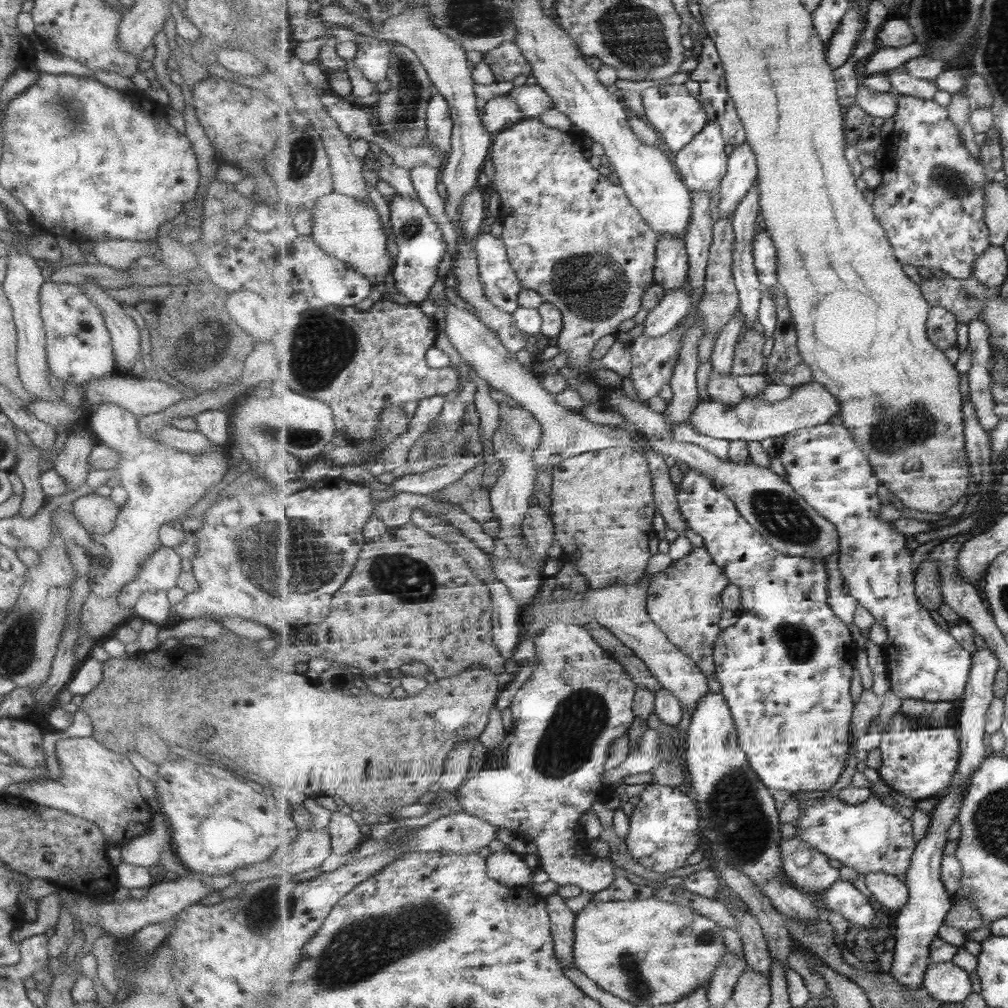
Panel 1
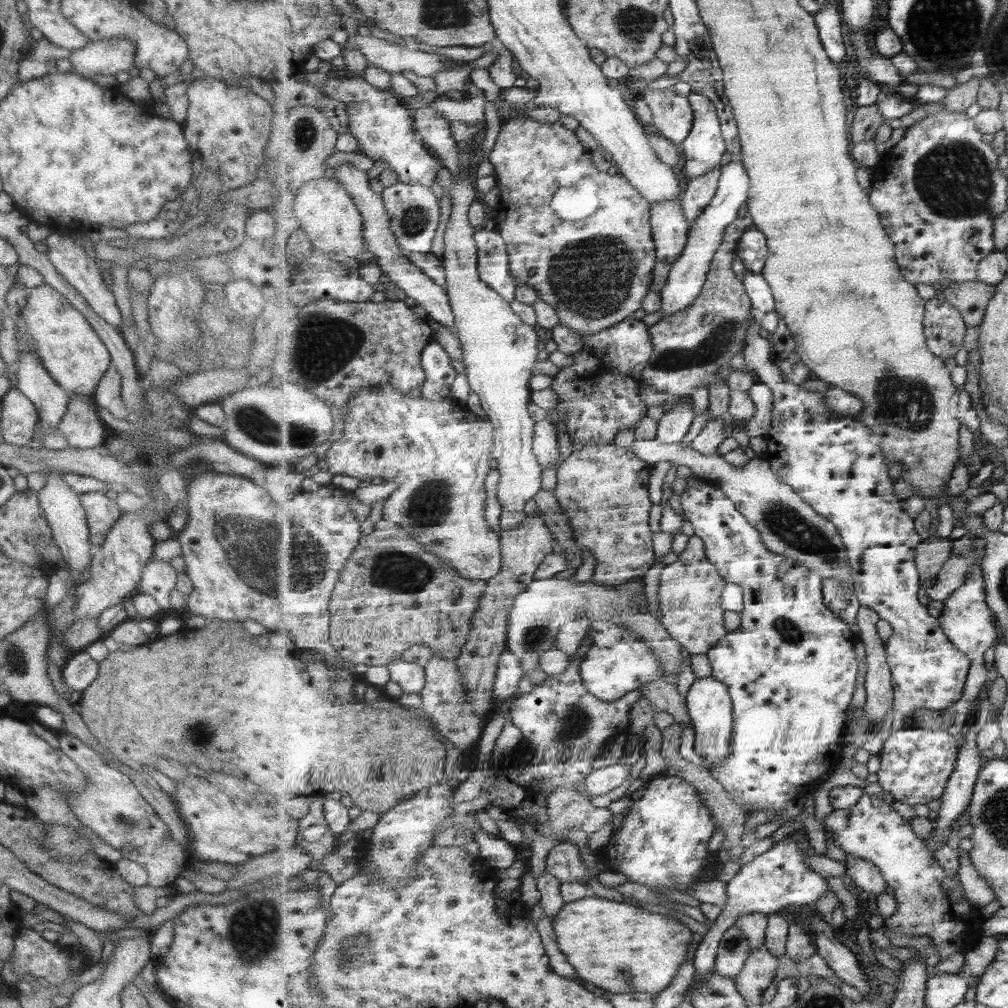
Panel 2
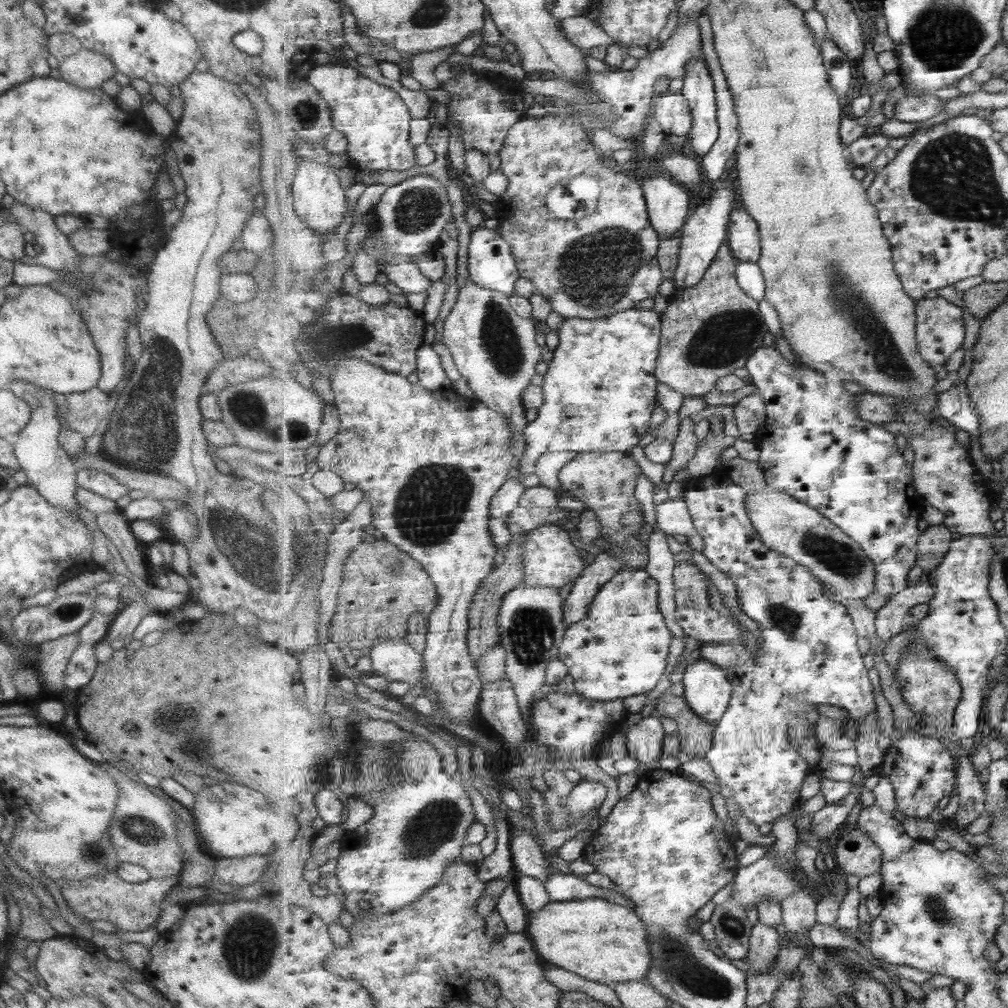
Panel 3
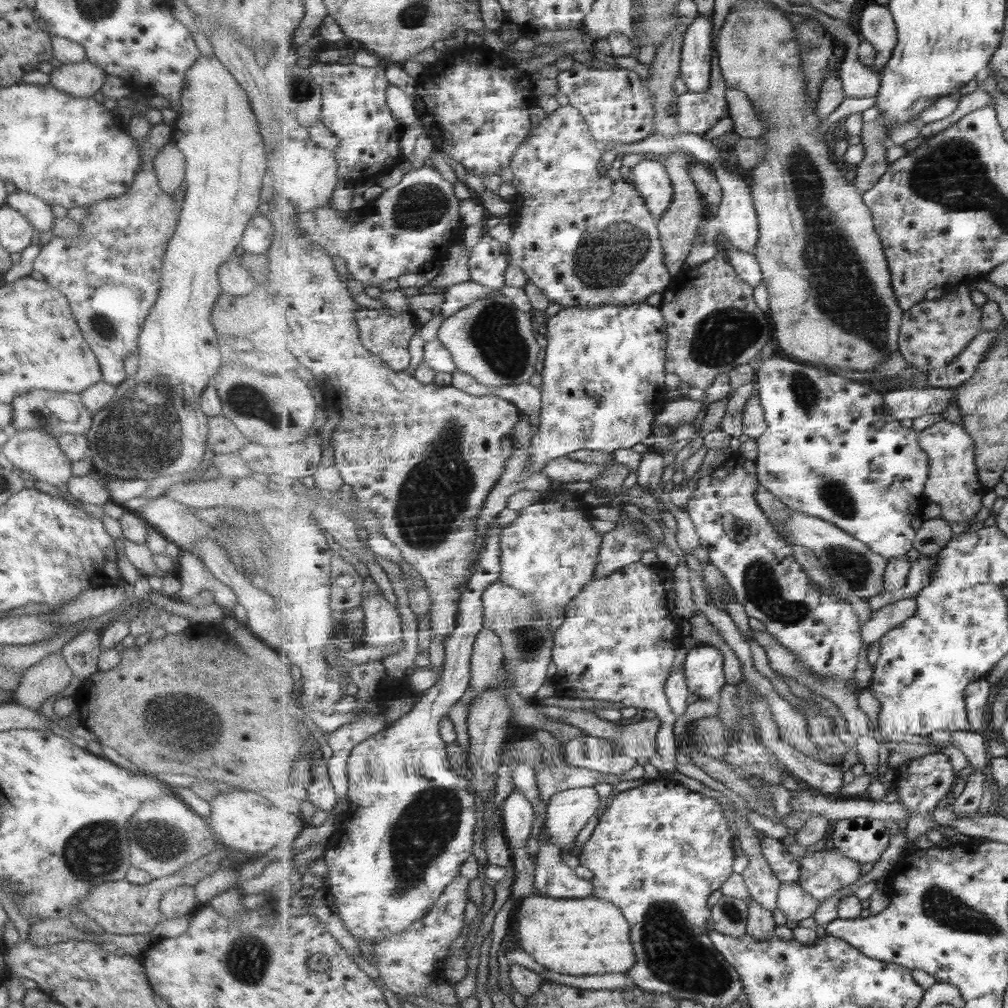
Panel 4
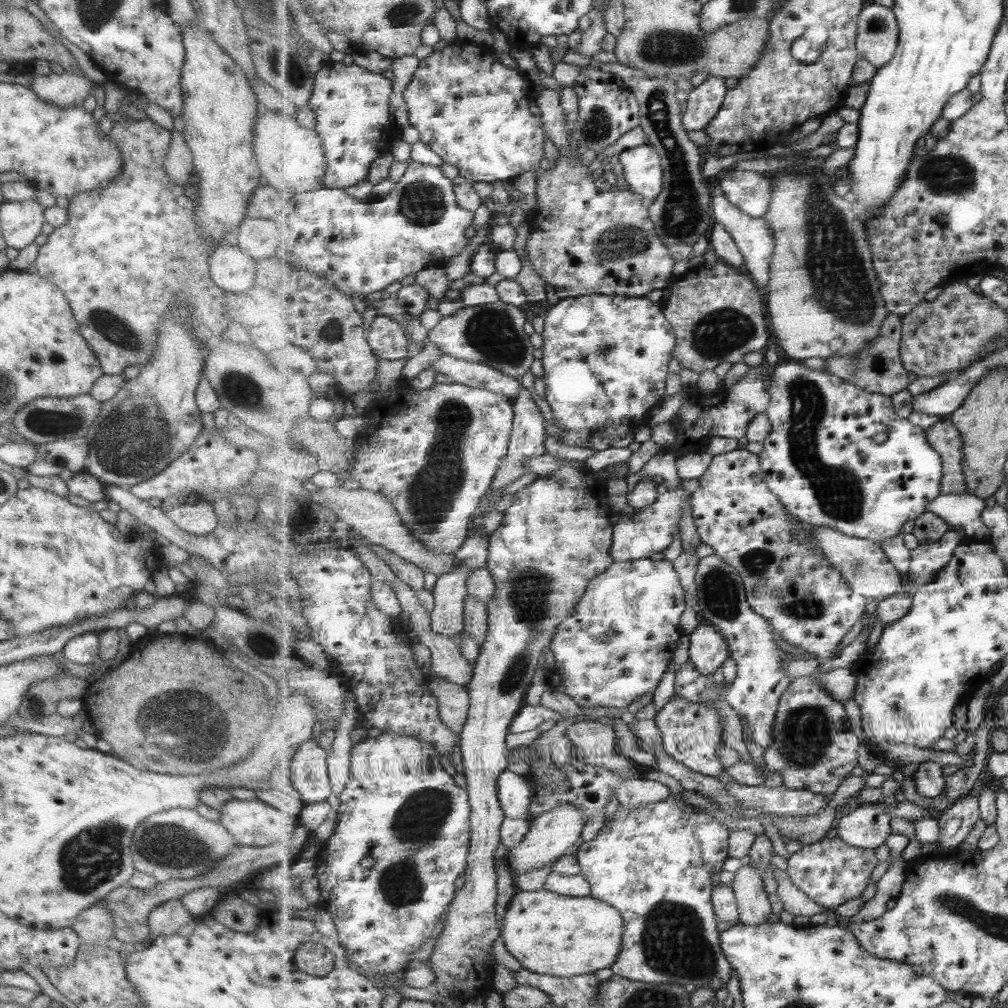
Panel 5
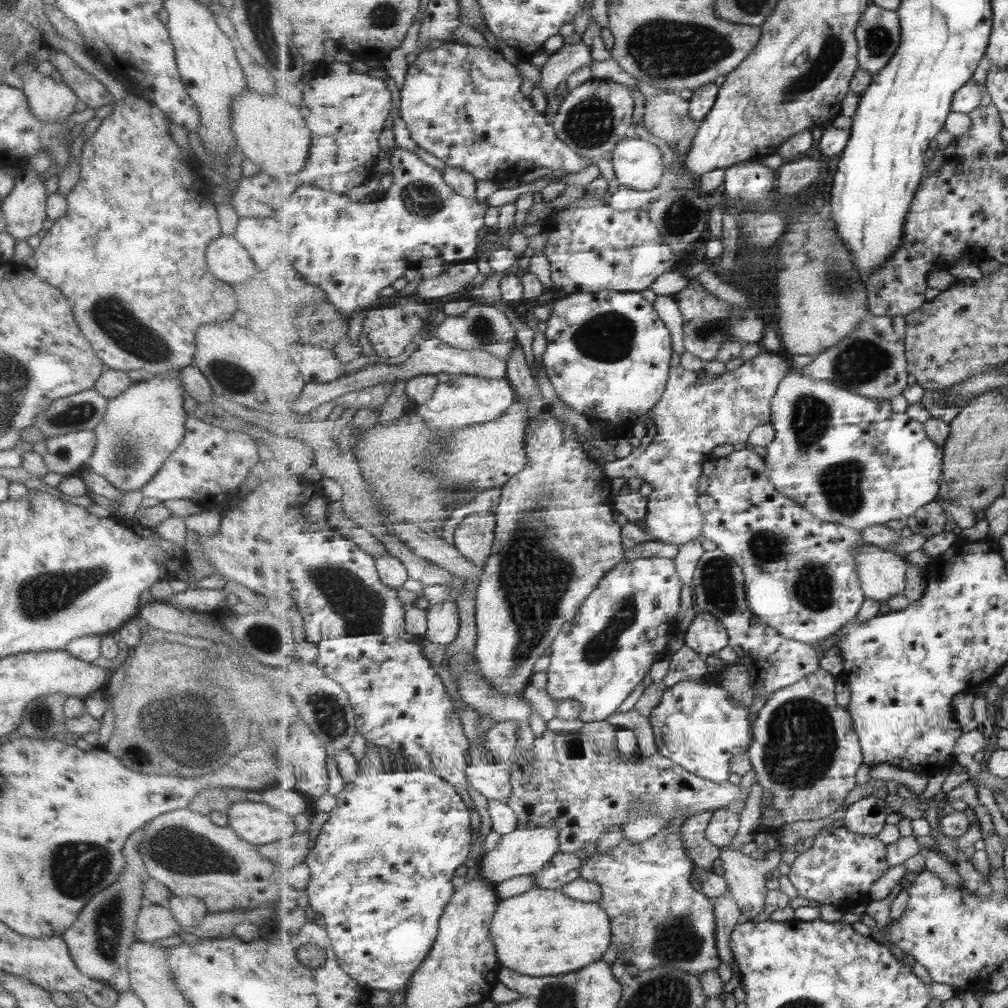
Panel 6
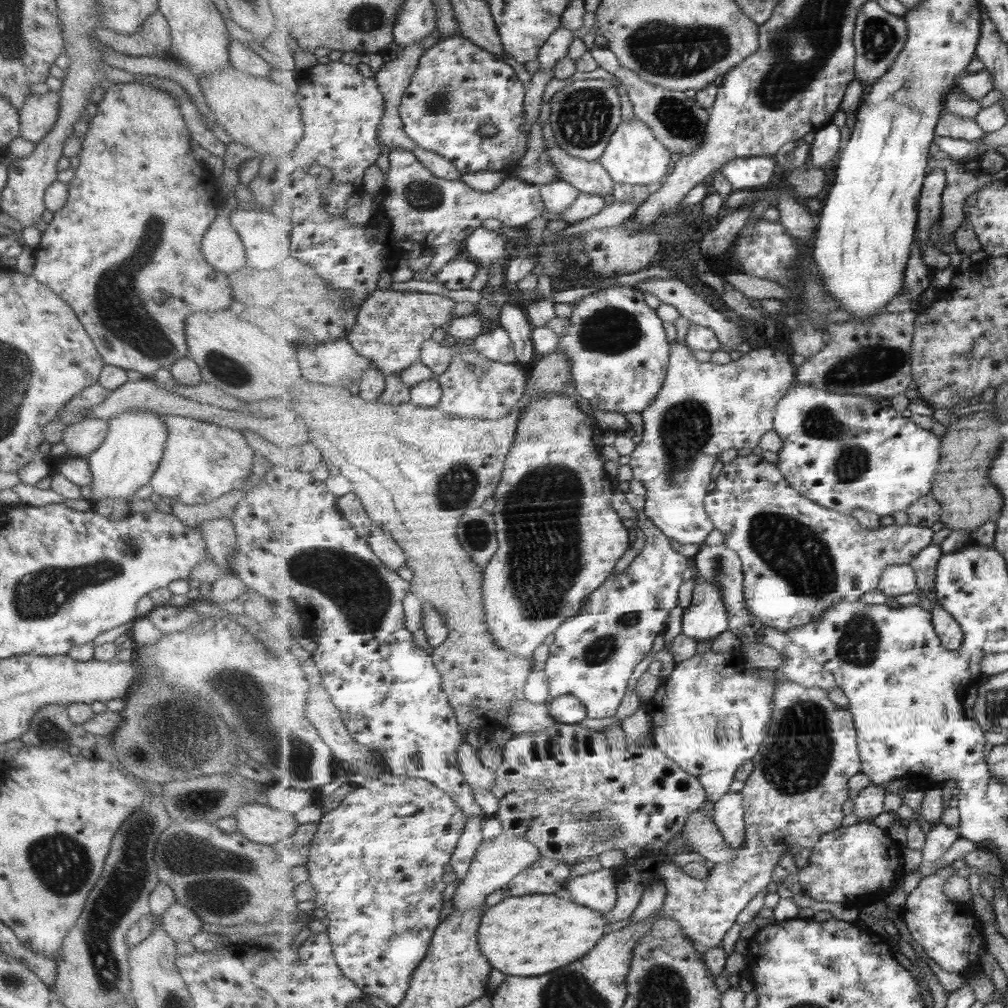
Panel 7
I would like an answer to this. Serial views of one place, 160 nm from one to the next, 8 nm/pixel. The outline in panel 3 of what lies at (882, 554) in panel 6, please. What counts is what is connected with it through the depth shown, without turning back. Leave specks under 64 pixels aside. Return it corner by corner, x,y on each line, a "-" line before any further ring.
769,485
756,492
748,492
746,509
767,548
783,553
789,558
794,558
799,564
807,566
819,580
831,588
835,595
841,595
845,600
848,598
865,600
875,594
876,562
871,561
862,547
850,535
845,534
840,526
831,522
830,518
791,496

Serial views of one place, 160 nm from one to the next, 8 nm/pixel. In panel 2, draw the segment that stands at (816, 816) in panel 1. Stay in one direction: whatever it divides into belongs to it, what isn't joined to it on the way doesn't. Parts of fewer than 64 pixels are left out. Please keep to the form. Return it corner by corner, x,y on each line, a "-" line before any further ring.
865,792
864,795
859,799
859,802
855,806
852,806
851,808
848,808
845,810
834,809
829,815
827,815
827,819
825,819
825,823
823,823
823,826
825,826
825,832
827,832
828,834
831,834
831,836
833,836
833,840
835,841
835,845
838,845
845,852
845,854
847,856
855,855
856,857
866,858
867,860
874,862
882,870
883,877
885,877
885,879
887,880
887,887
891,888
891,890
893,891
893,895
895,895
895,899
897,900
897,903
898,903
898,908
897,908
896,912
885,921
887,931
891,931
891,933
901,933
901,934
904,934
907,936
911,936
911,935
912,936
913,935
915,935
915,936
930,936
933,940
933,942
931,942
930,946
935,947
935,949
937,949
937,951
939,951
939,957
941,957
941,961
947,960
947,958
949,958
949,956
953,956
953,954
955,954
955,952
965,954
965,952
967,952
967,950
970,948
971,944
977,939
977,937
982,936
983,927
984,927
984,924
986,921
983,918
983,914
981,914
981,910
979,910
978,907
973,906
973,904
971,904
971,902
969,902
969,900
967,900
966,895
963,894
963,886
961,886
961,880
959,878
960,875
955,875
955,878
953,878
953,875
950,875
948,873
948,871
958,871
958,870
947,870
942,865
942,863
940,863
938,861
938,859
936,859
934,857
934,852
931,850
931,847
927,844
927,842
923,839
921,840
921,839
917,838
917,834
915,834
915,832
913,832
913,826
911,826
910,821
907,821
905,818
903,818
903,816
901,816
901,814
899,814
899,812
895,812
895,810
893,810
893,806
887,804
887,802
885,802
885,800
881,799
881,796
871,795
871,794
867,794

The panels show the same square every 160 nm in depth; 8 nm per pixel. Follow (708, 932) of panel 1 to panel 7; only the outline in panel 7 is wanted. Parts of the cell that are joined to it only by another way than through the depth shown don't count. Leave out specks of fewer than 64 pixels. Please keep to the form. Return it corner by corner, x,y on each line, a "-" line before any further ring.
565,895
507,897
483,914
478,932
479,949
495,970
511,976
543,976
590,954
608,926
601,912
572,902

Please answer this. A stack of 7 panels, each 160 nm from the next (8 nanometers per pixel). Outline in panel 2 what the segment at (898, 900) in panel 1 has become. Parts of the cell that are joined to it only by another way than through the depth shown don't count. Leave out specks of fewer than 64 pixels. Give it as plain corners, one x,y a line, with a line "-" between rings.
855,855
846,856
848,876
863,890
874,897
883,894
887,888
887,880
883,877
882,870
870,860

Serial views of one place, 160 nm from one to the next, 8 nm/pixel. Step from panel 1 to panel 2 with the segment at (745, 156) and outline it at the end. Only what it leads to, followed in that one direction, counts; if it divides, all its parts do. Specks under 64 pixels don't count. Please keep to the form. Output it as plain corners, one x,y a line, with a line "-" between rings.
740,156
733,158
722,167
719,186
709,206
690,225
690,240
687,241
682,256
672,264
668,283
660,292
662,301
661,312
663,312
664,316
682,311
697,300
697,297
705,288
715,255
724,241
726,228
738,219
740,210
748,202
751,184

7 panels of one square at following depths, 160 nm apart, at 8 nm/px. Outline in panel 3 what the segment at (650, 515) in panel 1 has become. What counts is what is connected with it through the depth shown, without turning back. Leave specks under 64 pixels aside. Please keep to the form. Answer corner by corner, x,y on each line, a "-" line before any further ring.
579,453
561,470
560,484
577,500
585,503
585,510
592,510
601,524
601,540
610,543
609,554
616,556
625,567
644,569
650,563
648,547
639,541
640,530
647,525
635,499
637,478
642,473
630,454

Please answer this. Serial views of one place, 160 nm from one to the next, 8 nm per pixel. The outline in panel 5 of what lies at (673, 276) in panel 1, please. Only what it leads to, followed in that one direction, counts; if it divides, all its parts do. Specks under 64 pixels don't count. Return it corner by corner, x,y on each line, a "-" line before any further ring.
645,141
642,145
622,151
619,162
630,191
644,196
646,206
650,207
662,193
664,185
662,156
658,150

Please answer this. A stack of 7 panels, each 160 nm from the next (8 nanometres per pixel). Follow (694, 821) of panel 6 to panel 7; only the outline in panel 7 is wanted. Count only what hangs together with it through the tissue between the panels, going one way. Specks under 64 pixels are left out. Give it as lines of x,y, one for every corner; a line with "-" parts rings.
733,649
728,653
720,653
714,651
707,651
706,653
696,654
693,658
683,661
681,664
675,667
675,670
667,677
663,679
665,684
665,691
667,698
663,700
663,703
658,707
652,708
654,714
654,728
651,734
651,743
657,746
659,750
662,750
669,758
672,758
683,770
686,770
689,774
695,775
706,787
708,798
713,803
716,803
720,798
723,798
729,793
731,784
735,782
736,773
742,768
746,762
752,761
755,756
759,754
761,745
766,741
766,738
770,736
770,724
775,710
774,696
778,682
771,680
765,680
761,676
761,670
764,668
758,668
751,666
745,662
745,656
741,652
741,649

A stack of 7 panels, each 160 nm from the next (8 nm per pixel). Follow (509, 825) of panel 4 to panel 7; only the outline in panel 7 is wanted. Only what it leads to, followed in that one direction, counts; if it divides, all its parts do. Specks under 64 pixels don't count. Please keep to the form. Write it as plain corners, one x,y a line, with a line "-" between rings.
465,738
458,746
458,763
465,775
467,782
473,788
488,788
492,790
492,784
496,777
495,769
483,764
480,757
480,748
471,746

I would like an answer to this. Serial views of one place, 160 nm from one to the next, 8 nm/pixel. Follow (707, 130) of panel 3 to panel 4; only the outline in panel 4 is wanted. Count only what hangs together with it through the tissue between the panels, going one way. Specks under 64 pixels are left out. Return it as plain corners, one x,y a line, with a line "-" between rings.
698,15
684,32
681,79
687,90
696,93
708,91
713,78
713,18

